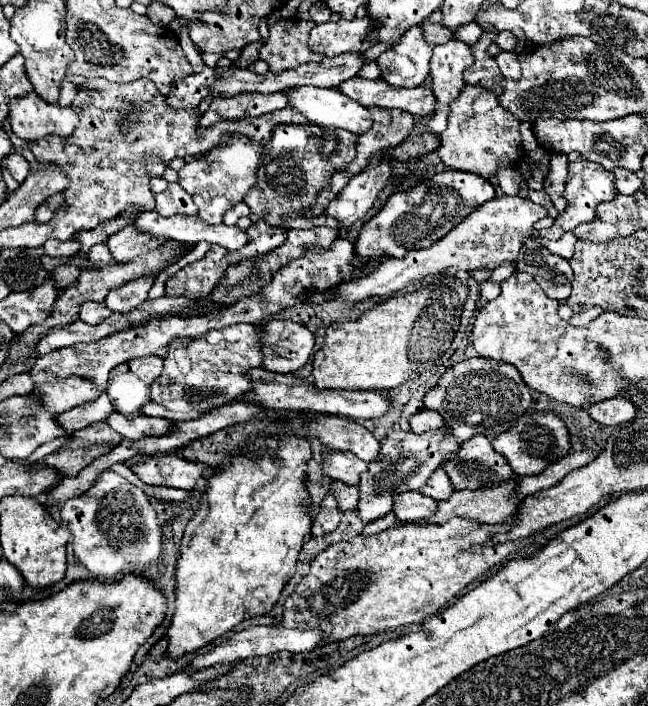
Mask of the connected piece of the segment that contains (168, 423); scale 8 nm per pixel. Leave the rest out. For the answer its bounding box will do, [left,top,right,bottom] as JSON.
[107,412,177,440]

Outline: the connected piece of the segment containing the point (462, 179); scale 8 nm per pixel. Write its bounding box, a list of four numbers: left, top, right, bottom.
[355,170,495,258]

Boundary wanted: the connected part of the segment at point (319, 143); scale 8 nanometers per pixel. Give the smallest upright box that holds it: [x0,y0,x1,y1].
[245,124,357,230]

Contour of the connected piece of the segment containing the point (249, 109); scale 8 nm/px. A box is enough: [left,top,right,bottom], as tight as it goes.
[199,92,287,128]

